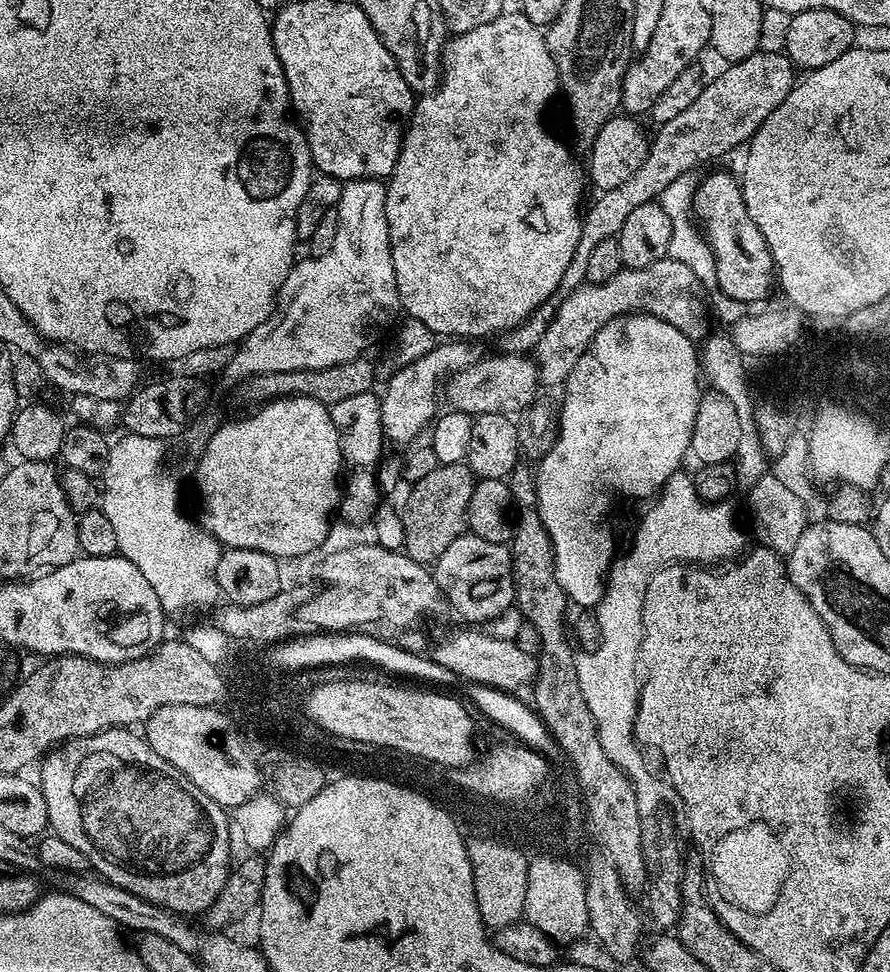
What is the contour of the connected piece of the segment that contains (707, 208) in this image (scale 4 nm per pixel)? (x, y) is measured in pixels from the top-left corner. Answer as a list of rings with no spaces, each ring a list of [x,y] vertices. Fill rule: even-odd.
[[[712,172],[705,180],[701,179],[696,185],[696,193],[692,199],[692,210],[695,219],[702,225],[703,235],[708,241],[710,250],[714,254],[714,262],[718,270],[718,284],[723,292],[730,290],[730,284],[734,284],[736,290],[740,290],[740,232],[746,232],[750,242],[746,244],[746,250],[754,254],[767,249],[766,238],[762,238],[762,230],[750,218],[744,201],[744,190],[739,179],[736,180],[728,172]]]

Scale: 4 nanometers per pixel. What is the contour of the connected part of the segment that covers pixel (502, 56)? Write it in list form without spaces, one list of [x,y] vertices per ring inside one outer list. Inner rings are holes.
[[[505,11],[494,18],[494,22],[478,26],[478,30],[456,34],[449,42],[448,49],[443,49],[440,87],[415,101],[412,118],[404,129],[404,143],[398,154],[398,162],[386,180],[386,222],[400,303],[409,317],[424,322],[440,338],[488,336],[491,332],[500,334],[523,323],[539,304],[550,298],[566,274],[566,268],[578,256],[576,247],[582,221],[580,199],[584,196],[584,184],[586,188],[586,172],[581,161],[579,164],[572,157],[571,150],[558,137],[551,136],[544,125],[544,111],[560,92],[560,75],[548,49],[545,33],[537,24],[530,22],[523,11],[515,11]]]

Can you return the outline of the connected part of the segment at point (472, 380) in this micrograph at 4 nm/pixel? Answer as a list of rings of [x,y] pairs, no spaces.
[[[527,355],[492,356],[489,360],[477,359],[471,368],[456,372],[447,381],[446,396],[453,409],[467,412],[475,418],[482,414],[517,414],[536,396],[538,365]]]

